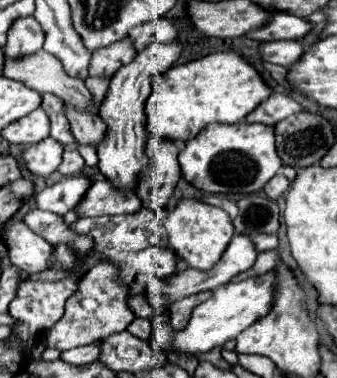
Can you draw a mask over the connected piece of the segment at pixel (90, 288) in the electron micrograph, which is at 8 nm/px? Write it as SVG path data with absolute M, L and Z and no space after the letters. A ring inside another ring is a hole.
M96 264L80 282L74 296L68 298L64 316L44 334L44 344L56 350L70 350L76 346L94 344L112 332L122 332L132 322L134 314L128 310L128 288L116 280L116 272L112 272L112 264Z

